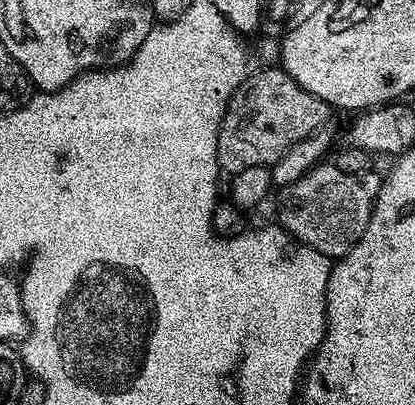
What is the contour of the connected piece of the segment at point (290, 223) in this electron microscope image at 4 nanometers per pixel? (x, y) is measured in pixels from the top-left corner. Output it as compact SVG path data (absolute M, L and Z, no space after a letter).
M319 162L279 191L277 223L290 237L312 246L312 250L320 250L320 254L331 258L346 256L368 226L383 179L378 170L344 174L333 162Z

